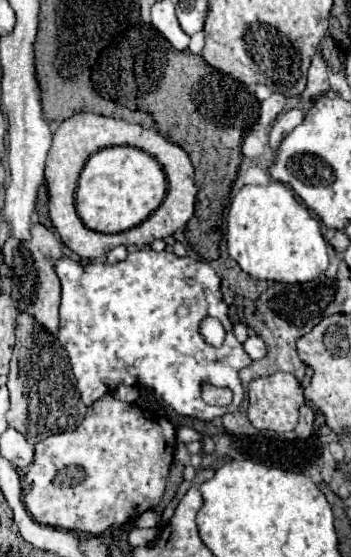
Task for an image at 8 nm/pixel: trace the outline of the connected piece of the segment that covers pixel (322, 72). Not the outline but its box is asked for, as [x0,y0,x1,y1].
[300,53,330,101]

